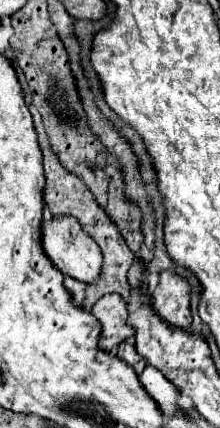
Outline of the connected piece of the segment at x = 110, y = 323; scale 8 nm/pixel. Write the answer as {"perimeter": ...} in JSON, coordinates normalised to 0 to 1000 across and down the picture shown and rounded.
{"perimeter":[[[491,687],[455,696],[418,724],[436,748],[464,762],[455,776],[455,813],[500,822],[545,799],[609,785],[609,766],[582,757],[582,710],[545,687]]]}

